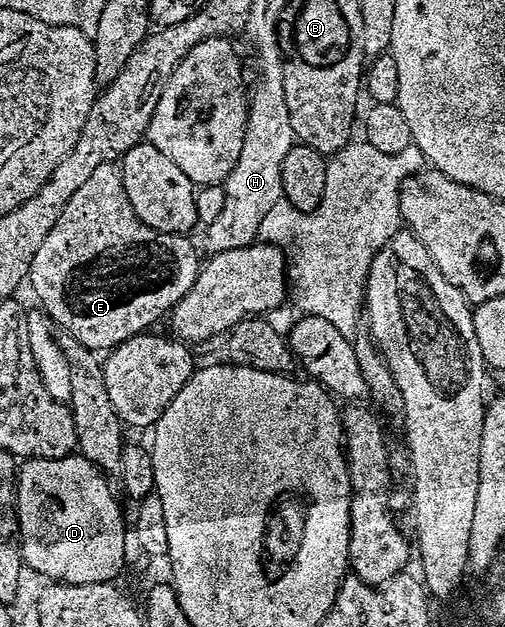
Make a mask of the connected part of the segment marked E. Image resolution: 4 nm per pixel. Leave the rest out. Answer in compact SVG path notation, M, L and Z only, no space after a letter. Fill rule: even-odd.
M111 162L104 166L96 166L96 171L88 177L88 182L84 182L76 194L72 194L72 198L68 198L66 205L62 207L60 218L56 218L56 226L52 226L52 230L48 230L48 238L44 238L44 242L40 242L40 250L36 250L36 258L32 258L32 266L28 277L28 284L34 287L34 292L38 295L38 300L43 309L48 313L49 319L61 331L67 332L72 338L76 338L86 348L93 350L109 350L120 342L124 342L133 336L141 336L150 328L158 319L165 317L170 309L174 307L176 302L180 302L180 298L184 298L184 294L188 294L188 290L192 286L192 282L198 276L200 267L200 259L194 250L194 244L190 241L191 237L186 234L175 234L172 232L158 232L155 228L149 228L143 220L138 217L136 210L132 210L132 202L128 202L128 194L124 190L124 182L122 181L122 170L117 163Z

